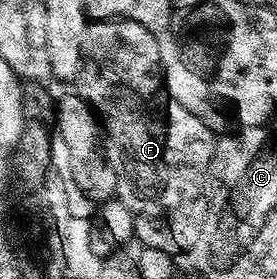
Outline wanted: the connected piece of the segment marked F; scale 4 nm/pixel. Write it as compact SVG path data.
M114 19L111 21L92 21L87 24L83 45L83 68L82 82L84 81L83 94L92 105L92 110L96 112L96 118L100 120L102 128L102 146L105 158L113 167L117 175L117 187L115 198L119 199L123 205L133 215L133 229L135 238L141 239L141 244L150 249L162 249L166 254L173 257L179 256L179 251L191 252L198 245L198 237L202 233L202 225L208 220L208 205L210 202L209 192L206 184L210 179L210 168L212 159L216 155L217 136L212 128L208 127L190 109L178 105L168 95L168 89L164 85L164 76L160 69L160 41L152 32L147 31L142 25L138 25L129 19Z

